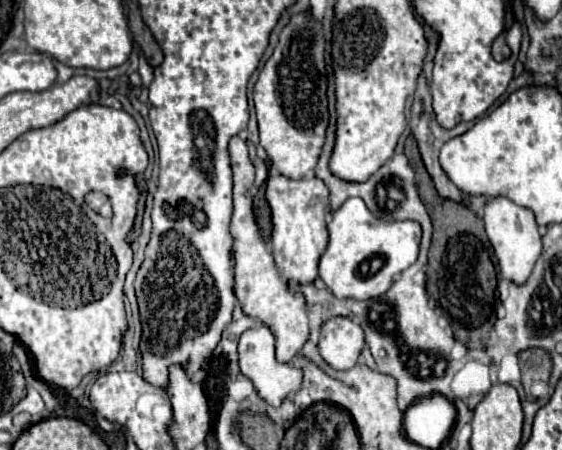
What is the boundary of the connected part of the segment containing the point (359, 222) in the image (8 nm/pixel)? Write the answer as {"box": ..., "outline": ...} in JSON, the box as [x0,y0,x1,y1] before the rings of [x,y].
{"box":[319,198,421,300],"outline":[[[349,198],[329,220],[329,246],[319,262],[319,276],[337,298],[371,300],[391,288],[397,274],[419,256],[421,226],[415,220],[387,222],[369,212],[361,198]]]}

